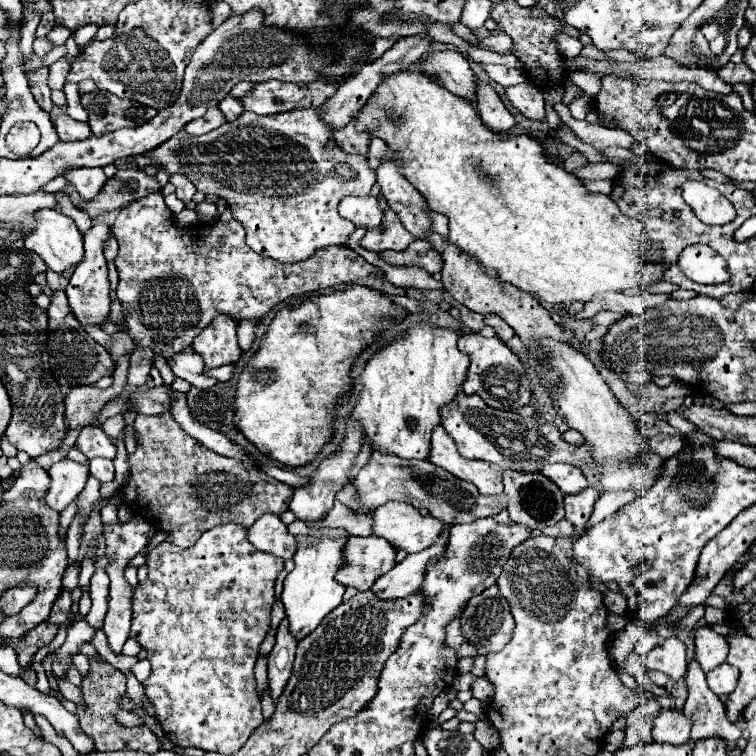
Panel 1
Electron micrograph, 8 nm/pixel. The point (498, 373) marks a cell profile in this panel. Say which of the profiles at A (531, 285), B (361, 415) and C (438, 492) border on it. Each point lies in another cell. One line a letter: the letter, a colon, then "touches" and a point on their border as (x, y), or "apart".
A: apart
B: touches (467, 358)
C: apart

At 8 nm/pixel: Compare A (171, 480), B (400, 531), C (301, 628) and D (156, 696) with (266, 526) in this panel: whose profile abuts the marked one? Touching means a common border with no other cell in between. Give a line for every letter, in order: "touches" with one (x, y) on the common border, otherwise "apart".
A: touches (260, 516)
B: apart
C: touches (297, 547)
D: touches (259, 549)

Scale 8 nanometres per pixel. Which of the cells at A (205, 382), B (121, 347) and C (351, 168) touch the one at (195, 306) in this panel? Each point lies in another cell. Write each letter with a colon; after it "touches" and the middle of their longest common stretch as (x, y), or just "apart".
A: touches (178, 354)
B: touches (131, 339)
C: touches (275, 259)

